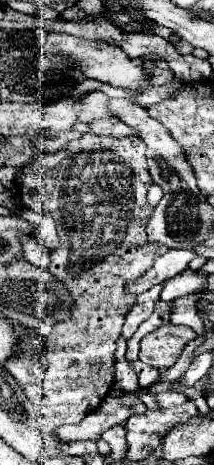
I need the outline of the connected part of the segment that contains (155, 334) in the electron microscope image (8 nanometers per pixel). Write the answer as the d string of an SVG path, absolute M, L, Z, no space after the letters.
M164 323L140 341L140 361L156 369L168 369L182 353L182 347L194 337L196 333L190 327Z

